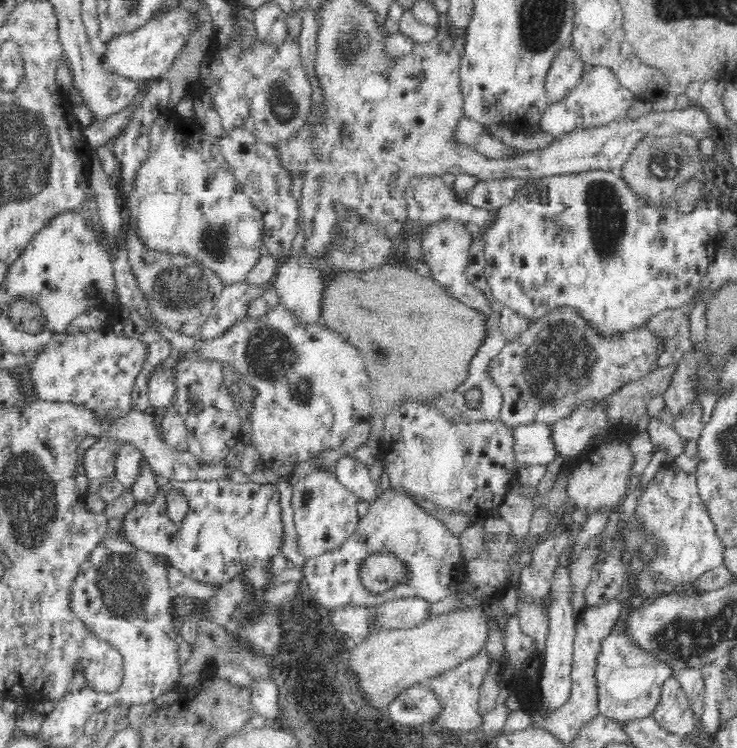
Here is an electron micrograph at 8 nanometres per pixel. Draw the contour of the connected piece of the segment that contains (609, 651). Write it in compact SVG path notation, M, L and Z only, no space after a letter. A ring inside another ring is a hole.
M616 625L602 641L602 650L598 657L597 678L599 696L599 714L610 717L621 725L630 721L652 717L660 704L664 681L674 672L668 665L630 645L630 641L618 633Z

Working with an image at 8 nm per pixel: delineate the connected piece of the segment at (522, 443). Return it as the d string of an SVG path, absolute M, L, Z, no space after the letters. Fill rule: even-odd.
M535 421L523 423L515 430L515 449L519 463L553 464L560 458L559 452L555 451L553 424Z

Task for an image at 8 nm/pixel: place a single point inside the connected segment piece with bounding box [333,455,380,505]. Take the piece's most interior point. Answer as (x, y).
(355, 475)

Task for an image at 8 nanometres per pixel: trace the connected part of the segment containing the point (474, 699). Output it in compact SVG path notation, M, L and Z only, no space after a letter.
M485 650L475 654L470 660L459 664L456 668L446 670L441 675L427 680L426 684L440 698L444 704L444 712L439 718L438 726L443 730L452 732L469 731L481 726L481 716L478 714L478 692L482 684L483 676L488 670L488 655Z

